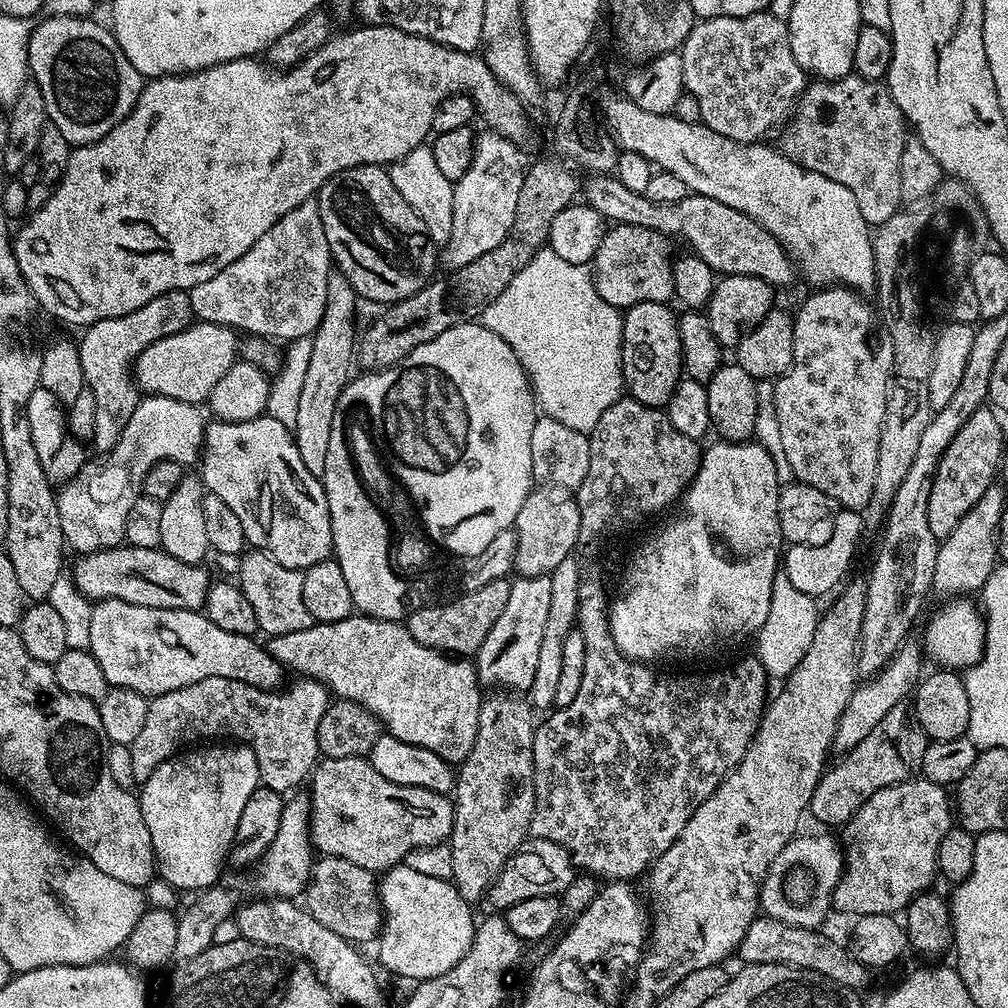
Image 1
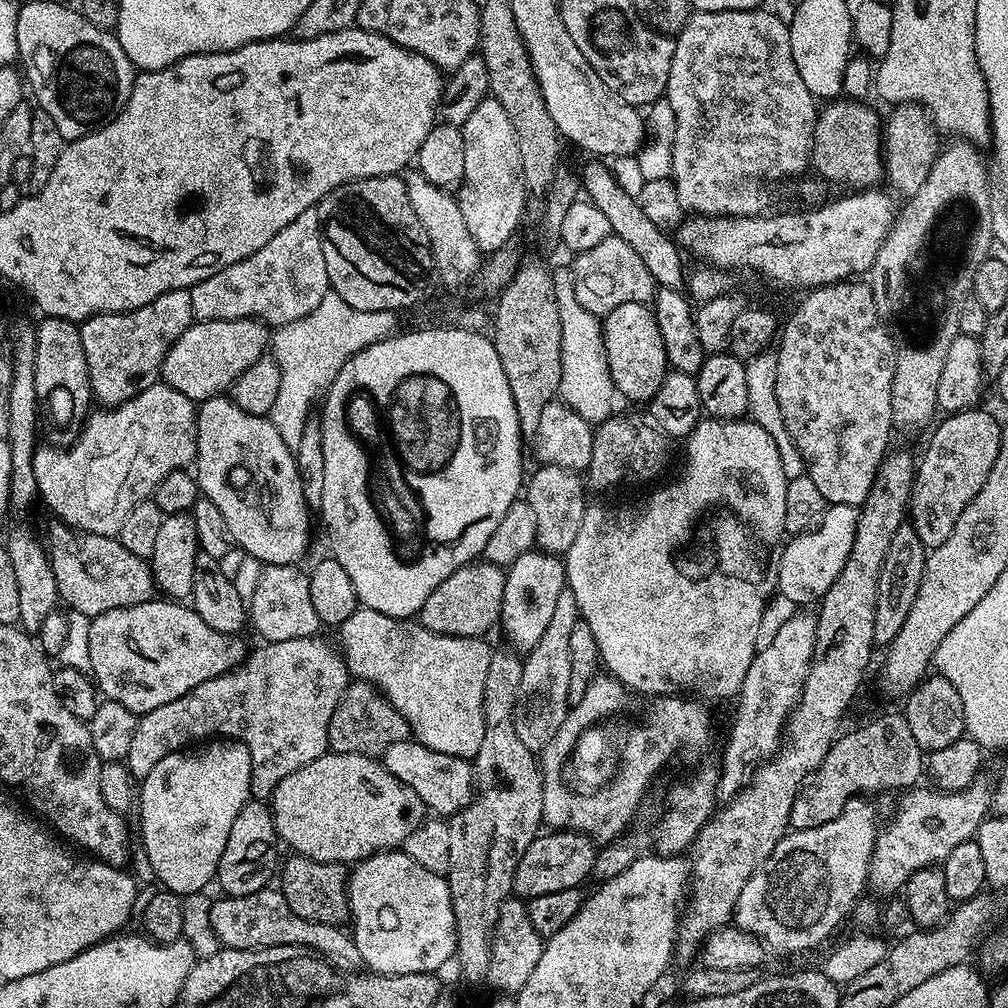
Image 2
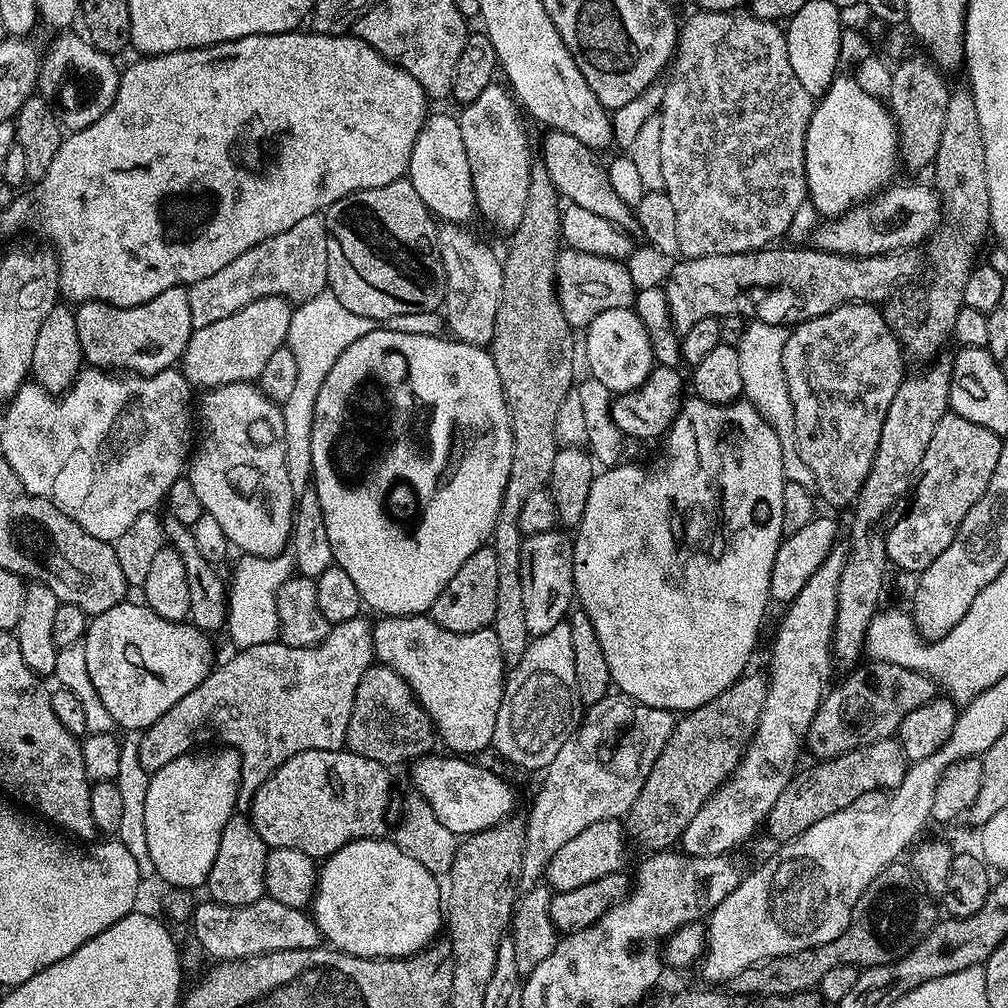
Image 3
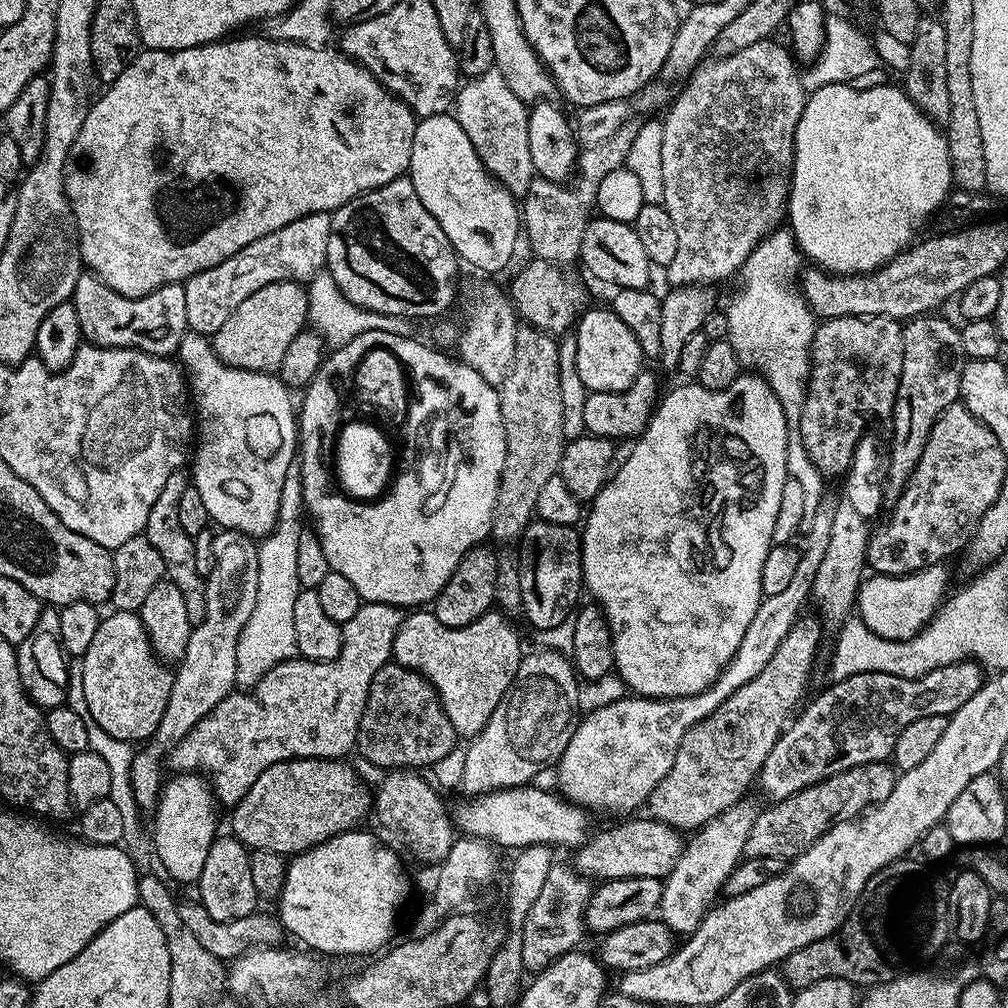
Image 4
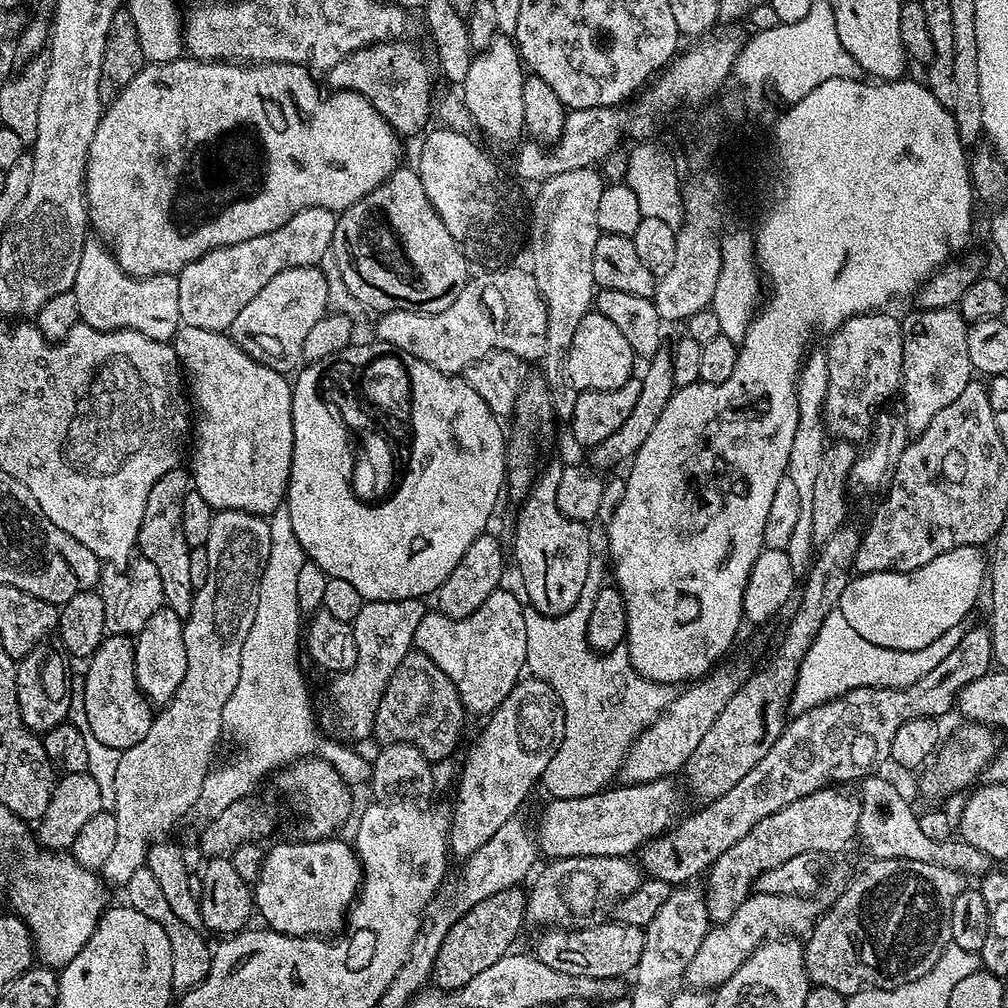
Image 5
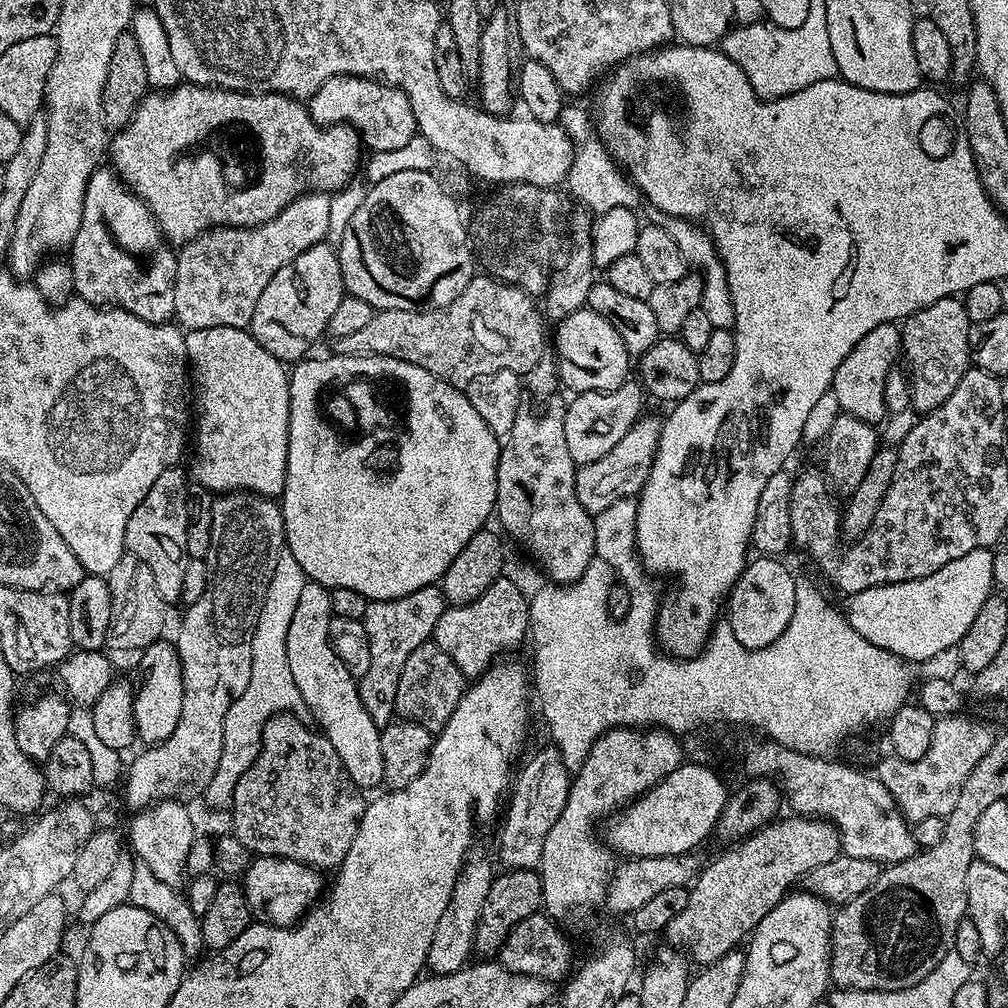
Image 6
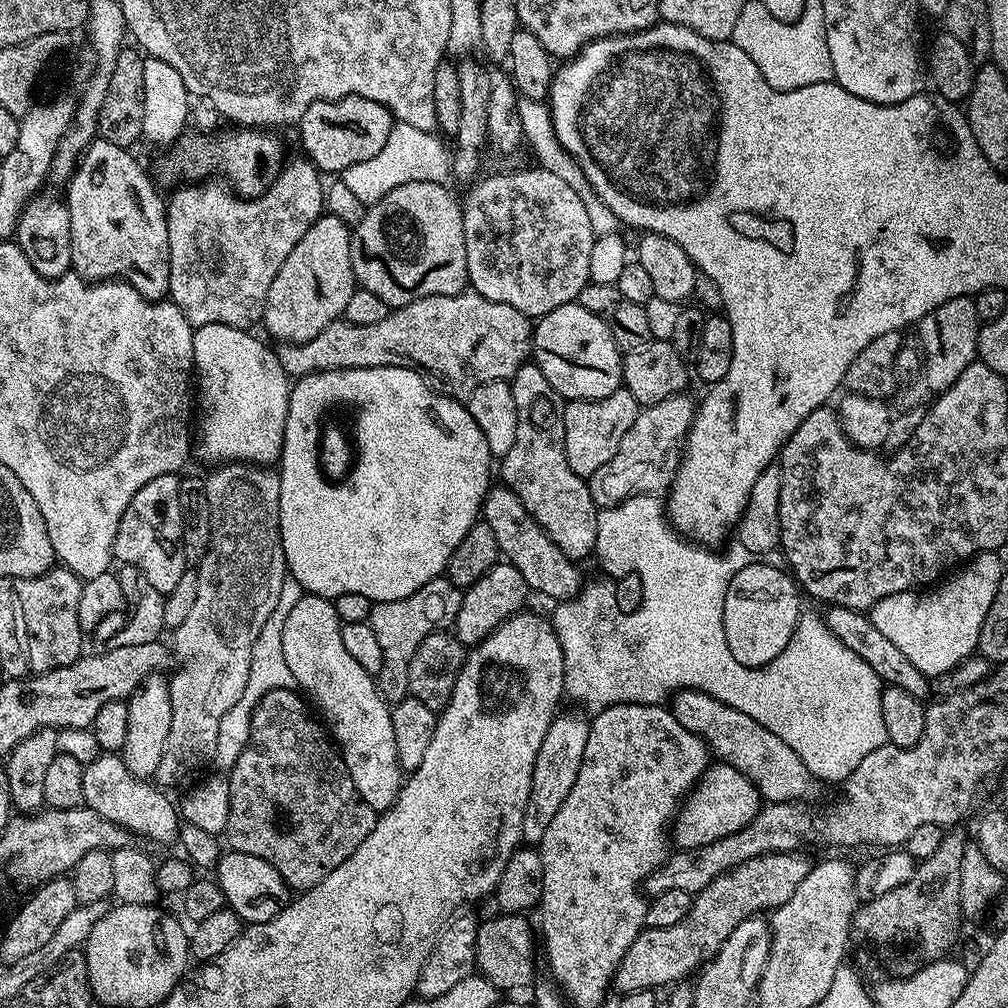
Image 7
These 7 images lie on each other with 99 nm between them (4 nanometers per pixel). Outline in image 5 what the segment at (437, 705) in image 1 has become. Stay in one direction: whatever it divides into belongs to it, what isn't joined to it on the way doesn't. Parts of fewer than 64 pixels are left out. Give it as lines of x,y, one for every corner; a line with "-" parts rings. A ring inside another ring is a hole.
504,586
497,588
478,610
474,610
474,614
466,618
455,620
442,615
439,610
425,611
422,622
418,622
418,630
414,630
415,651
426,654
426,658
434,658
442,674
454,682
468,714
495,712
510,690
520,683
528,662
525,605
519,595
516,597
506,589

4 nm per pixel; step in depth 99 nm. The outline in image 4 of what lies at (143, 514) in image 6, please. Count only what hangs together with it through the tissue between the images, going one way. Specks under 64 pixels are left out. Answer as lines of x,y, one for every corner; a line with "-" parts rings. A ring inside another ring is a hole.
184,468
174,470
174,474
166,478
158,499
154,501
154,506
150,506
150,518
146,518
143,535
148,537
150,546
154,546
158,554
162,554
167,579
172,580
174,586
178,586
178,590
182,590
182,598
186,602
186,614
195,626
198,622
202,622
206,614
206,590
204,589
206,578
198,574
198,566
194,562
194,537
186,534
186,530
182,530
178,519
178,502
182,499
182,493
189,487
190,476

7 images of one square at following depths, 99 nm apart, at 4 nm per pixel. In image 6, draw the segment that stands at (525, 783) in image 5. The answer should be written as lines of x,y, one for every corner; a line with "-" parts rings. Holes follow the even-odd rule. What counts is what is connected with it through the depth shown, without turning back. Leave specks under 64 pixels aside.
475,856
464,861
464,868
454,882
454,894
450,894
450,906
446,906
446,914
442,914
442,919
438,921
438,930
434,930
434,942
430,942
426,965
429,973
438,976
454,974
473,959
476,927
480,921
482,906
488,904
490,886
494,879
491,862

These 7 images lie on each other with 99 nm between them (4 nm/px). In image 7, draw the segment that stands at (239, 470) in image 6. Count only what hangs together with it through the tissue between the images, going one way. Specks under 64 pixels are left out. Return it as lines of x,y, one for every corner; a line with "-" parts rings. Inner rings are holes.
207,324
195,329
192,333
194,338
194,376
198,381
198,420
200,416
200,452
212,462
247,462
261,466
271,465
279,461
280,451
284,449
284,427
286,426
286,414
288,413
288,394
290,391
290,378
282,370
275,351
267,348
256,336
251,336
251,331
234,326
222,326
221,324

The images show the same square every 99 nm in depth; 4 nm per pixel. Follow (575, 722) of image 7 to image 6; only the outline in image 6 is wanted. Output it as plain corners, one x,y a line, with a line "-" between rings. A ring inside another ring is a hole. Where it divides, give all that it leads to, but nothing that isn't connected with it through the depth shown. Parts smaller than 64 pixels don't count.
547,747
534,753
521,768
519,765
506,800
504,829
500,832
500,860
508,870
535,869
539,865
542,846
546,846
546,834
550,834
550,826
558,822
558,814
562,814
568,801
570,769
562,762
556,747

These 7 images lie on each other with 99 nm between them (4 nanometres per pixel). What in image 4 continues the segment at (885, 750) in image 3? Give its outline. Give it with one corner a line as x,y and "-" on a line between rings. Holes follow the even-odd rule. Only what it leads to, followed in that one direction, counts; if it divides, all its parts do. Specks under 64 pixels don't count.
870,762
862,766
854,766
850,770
842,770
842,774
834,774
814,786
799,792
797,796
791,796
785,800
769,803
768,809
757,811
754,826
750,826
750,838
746,838
744,856
754,858
795,858
801,852
811,846
813,840
817,840
822,834
826,834
834,824
842,820
854,820
861,815
869,806
884,800
890,794
890,790
896,784
897,773
893,765
888,762

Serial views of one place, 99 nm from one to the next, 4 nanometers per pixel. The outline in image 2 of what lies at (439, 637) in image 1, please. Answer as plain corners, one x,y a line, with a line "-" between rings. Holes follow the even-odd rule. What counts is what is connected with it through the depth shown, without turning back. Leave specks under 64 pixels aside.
473,562
454,570
454,574
450,574
450,578
446,578
446,582
442,582
442,586
438,586
438,590
430,594
430,598
426,598
426,602
419,610
418,622
426,630
443,636
487,637
489,635
487,632
492,627
495,629
500,623
502,594
506,590
504,573
505,569
487,562

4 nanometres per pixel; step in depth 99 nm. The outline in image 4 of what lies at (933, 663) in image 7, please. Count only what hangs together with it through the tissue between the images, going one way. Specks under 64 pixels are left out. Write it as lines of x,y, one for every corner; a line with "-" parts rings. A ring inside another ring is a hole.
943,563
931,564
929,568
908,576
869,575
856,593
858,619
874,634
887,640
909,640
917,636
940,611
941,604
949,595
948,572
944,567

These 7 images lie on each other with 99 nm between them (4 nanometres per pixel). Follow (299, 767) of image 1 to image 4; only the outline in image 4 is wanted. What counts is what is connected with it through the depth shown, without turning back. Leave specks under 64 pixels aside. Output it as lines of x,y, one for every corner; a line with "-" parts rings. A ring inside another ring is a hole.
361,603
358,614
342,625
344,645
336,660
287,660
271,668
251,691
229,692
218,706
214,706
214,710
210,710
210,714
206,714
206,718
202,718
202,722
198,722
198,726
194,726
194,730
167,749
167,767
176,774
207,774
217,801
221,805
234,806
246,798
246,790
258,782
258,774
262,774
262,770
270,770
270,766
278,762
295,759
344,760
347,752
356,748
358,722
362,722
362,714
366,710
370,682
374,682
374,674
392,660
394,638
404,617
405,613
392,604

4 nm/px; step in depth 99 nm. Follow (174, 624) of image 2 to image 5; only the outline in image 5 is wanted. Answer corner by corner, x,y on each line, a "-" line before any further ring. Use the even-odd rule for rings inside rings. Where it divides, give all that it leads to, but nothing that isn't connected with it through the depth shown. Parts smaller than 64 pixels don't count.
115,634
105,635
103,642
98,646
96,653
87,661
88,669
84,672
84,693
82,699
86,706
86,722
90,722
90,730
102,746
110,746
117,750
123,750
134,746
134,742
142,742
152,725
154,715
153,705
142,694
142,690
136,681
134,672
134,644
129,637

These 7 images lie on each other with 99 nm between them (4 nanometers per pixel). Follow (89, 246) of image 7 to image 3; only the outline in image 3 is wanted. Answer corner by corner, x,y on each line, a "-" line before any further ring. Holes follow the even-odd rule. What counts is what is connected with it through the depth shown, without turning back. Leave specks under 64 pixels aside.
184,286
162,290
158,298
150,298
150,302
129,308
119,308
101,300
86,300
75,309
75,313
78,322
78,342
82,346
82,354
91,367
101,370
128,369
141,376
152,376
158,370
157,365
144,364
140,356
128,356
127,350
116,348
112,340
132,340
136,348
142,347
144,340
165,340
166,343
176,347
177,353
182,354
194,331
190,322
188,288

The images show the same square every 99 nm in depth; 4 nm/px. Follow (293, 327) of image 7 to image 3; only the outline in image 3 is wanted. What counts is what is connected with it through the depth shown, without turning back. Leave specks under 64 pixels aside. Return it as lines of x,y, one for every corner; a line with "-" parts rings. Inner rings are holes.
280,296
258,298
258,302
242,306
242,310
238,310
238,314
230,314
230,318
221,318
211,326
195,329
182,353
182,371
189,385
196,387
197,384
200,390
211,390
227,384
259,381
274,350
285,347
292,309
293,305

